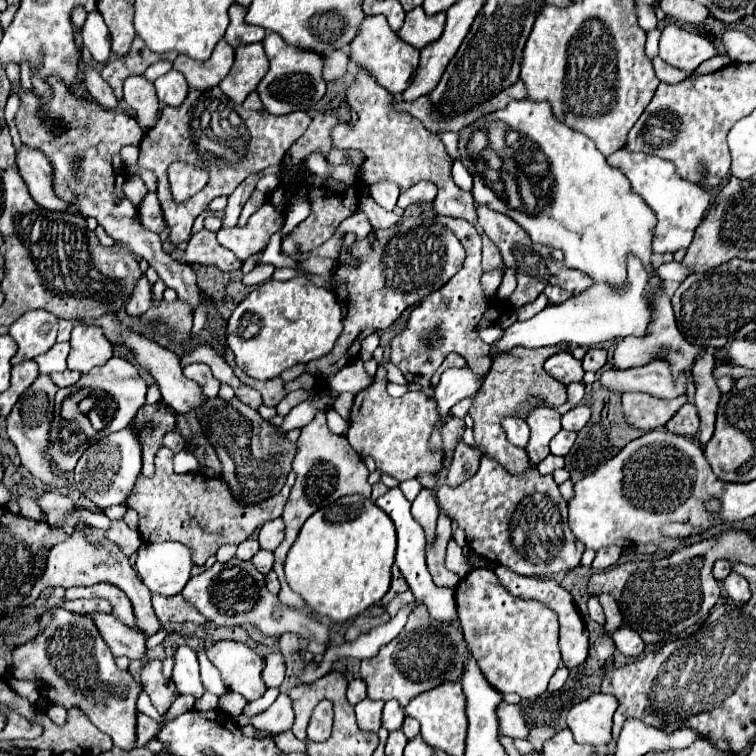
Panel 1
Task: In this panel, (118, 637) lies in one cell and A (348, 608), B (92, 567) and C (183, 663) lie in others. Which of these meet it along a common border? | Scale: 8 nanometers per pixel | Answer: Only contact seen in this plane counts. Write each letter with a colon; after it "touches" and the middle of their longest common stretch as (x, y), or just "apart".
A: apart
B: touches (141, 631)
C: apart

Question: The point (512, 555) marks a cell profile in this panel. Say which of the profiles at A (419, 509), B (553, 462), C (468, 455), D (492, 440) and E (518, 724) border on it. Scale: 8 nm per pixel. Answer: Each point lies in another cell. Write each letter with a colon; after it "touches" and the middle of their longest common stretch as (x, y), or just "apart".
A: touches (437, 501)
B: touches (542, 473)
C: touches (467, 478)
D: touches (504, 467)
E: apart

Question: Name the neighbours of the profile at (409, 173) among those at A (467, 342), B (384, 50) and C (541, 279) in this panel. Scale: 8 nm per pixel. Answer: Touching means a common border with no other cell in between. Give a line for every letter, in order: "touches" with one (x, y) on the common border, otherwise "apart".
A: touches (456, 217)
B: touches (377, 82)
C: touches (475, 214)

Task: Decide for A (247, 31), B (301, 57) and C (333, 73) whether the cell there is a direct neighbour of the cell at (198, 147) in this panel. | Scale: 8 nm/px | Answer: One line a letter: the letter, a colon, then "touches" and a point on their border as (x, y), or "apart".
A: apart
B: touches (274, 113)
C: apart

